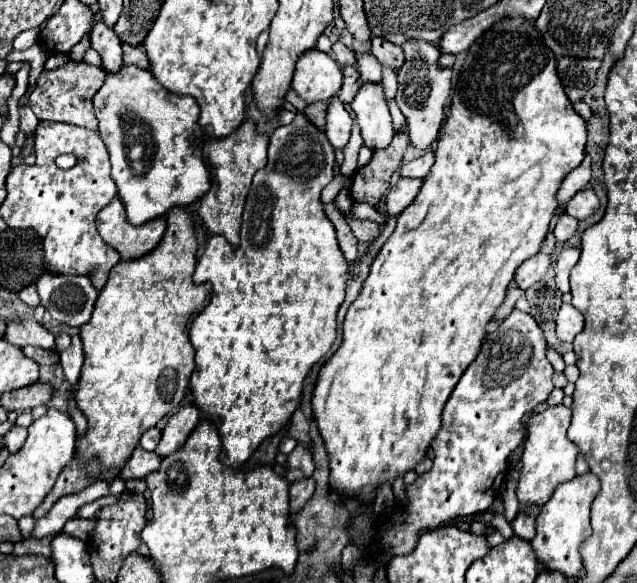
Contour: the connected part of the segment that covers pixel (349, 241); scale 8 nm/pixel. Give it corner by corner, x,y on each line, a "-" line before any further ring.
326,204
324,210
326,210
330,222
334,224
336,232
338,232
338,244
340,244
340,250
342,250
344,258
348,260
348,264
354,264
356,258
358,258
358,240
356,240
356,236
352,234
348,222
344,220
342,212
338,212
338,208
334,204

